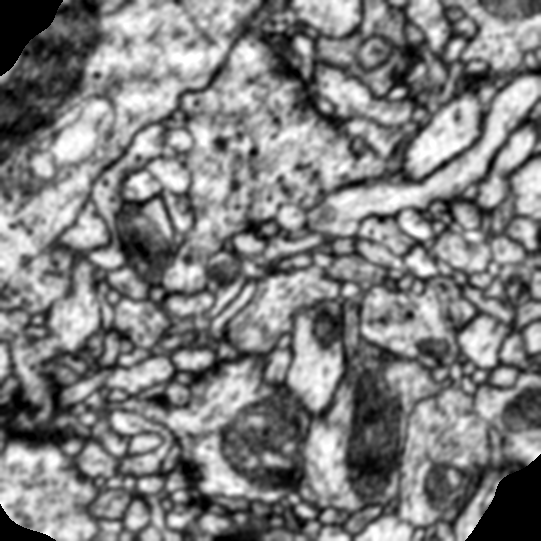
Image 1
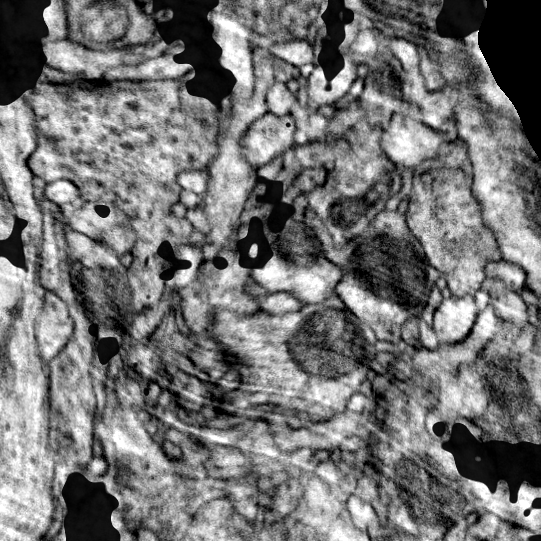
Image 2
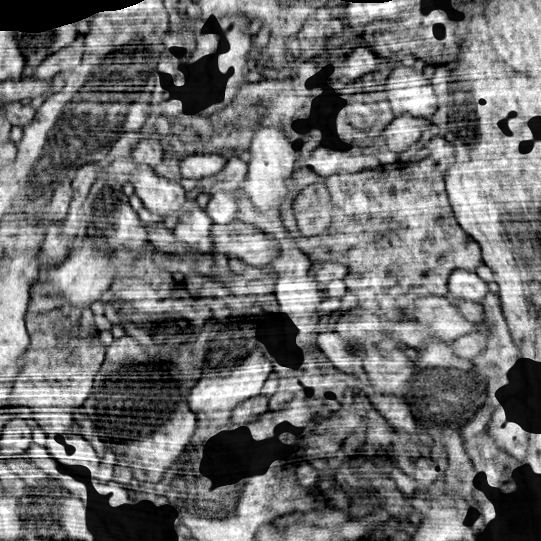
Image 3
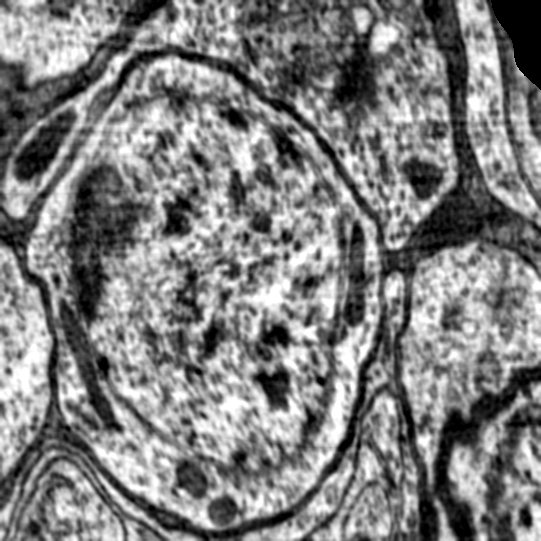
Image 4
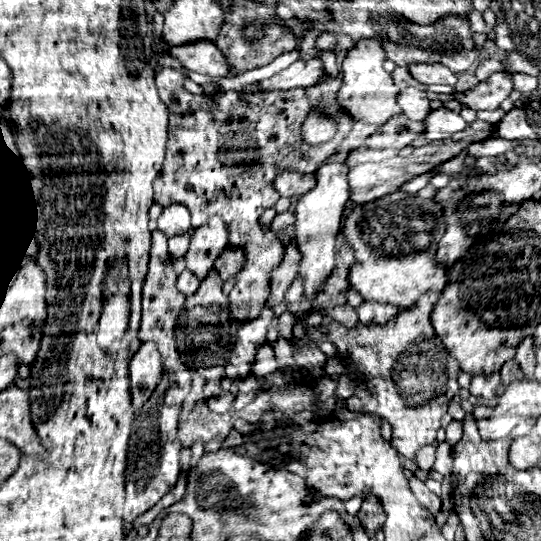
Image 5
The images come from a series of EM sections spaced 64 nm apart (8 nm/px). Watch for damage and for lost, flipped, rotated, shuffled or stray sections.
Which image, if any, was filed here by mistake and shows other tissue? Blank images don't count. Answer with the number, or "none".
4

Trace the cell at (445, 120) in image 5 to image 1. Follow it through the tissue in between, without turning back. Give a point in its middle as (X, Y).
(420, 264)

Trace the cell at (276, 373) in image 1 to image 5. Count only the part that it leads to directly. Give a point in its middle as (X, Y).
(377, 314)

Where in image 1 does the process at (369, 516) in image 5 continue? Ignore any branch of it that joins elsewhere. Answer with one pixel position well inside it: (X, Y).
(111, 505)

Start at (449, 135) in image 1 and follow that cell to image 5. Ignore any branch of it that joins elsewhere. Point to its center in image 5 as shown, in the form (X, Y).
(368, 95)

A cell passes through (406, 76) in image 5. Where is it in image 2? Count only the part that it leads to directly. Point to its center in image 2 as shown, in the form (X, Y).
(282, 71)

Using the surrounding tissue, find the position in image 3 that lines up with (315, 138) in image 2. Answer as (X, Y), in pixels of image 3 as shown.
(188, 248)

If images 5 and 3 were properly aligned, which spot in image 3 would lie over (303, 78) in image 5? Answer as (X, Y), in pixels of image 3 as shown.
(329, 164)

